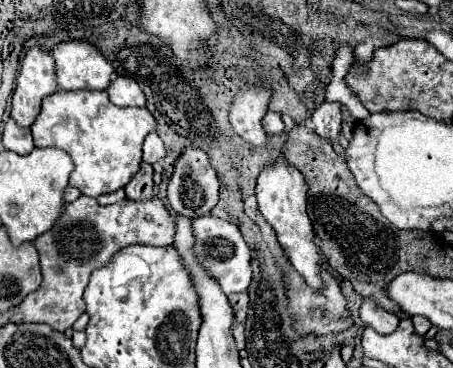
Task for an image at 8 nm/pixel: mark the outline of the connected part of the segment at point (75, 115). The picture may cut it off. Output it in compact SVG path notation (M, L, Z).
M55 91L43 99L43 107L35 123L31 125L35 147L57 147L71 155L75 169L69 175L69 185L77 187L83 195L99 197L103 193L113 193L129 183L133 171L139 171L141 165L141 147L145 135L155 131L153 115L143 107L117 107L109 101L105 91Z

